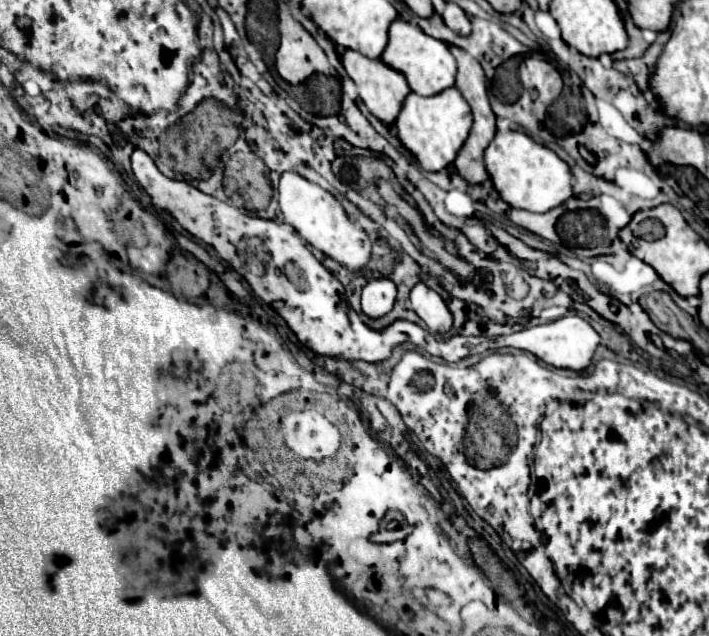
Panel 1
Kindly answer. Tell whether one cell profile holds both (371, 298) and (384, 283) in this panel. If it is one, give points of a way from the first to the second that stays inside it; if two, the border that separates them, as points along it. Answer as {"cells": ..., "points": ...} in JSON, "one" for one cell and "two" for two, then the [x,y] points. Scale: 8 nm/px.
{"cells":"one","points":[[376,292]]}

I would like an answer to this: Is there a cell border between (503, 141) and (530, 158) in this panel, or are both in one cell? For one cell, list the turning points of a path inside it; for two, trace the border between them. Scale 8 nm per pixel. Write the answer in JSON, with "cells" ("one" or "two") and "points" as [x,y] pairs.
{"cells":"one","points":[[515,151]]}

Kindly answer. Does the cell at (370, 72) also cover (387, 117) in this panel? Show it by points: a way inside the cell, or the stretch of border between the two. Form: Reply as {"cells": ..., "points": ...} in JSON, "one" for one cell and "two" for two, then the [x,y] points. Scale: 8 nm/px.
{"cells":"one","points":[[383,94]]}

